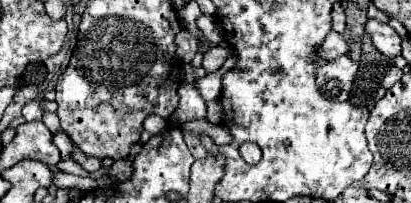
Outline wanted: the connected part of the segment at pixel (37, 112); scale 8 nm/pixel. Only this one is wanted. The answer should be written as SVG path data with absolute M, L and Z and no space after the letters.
M30 100L26 106L24 106L24 110L22 110L22 116L28 120L28 122L32 122L32 120L40 120L42 118L42 108L40 108L40 104L38 104L38 100Z

